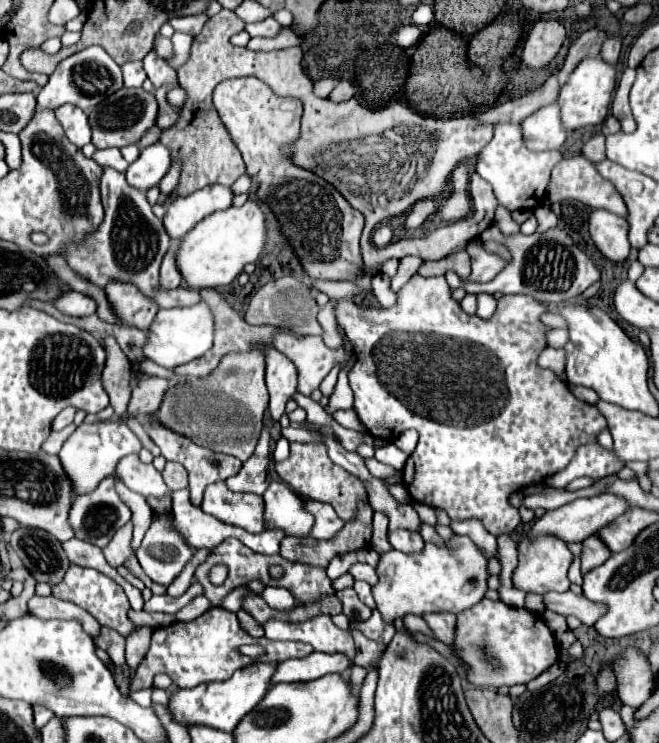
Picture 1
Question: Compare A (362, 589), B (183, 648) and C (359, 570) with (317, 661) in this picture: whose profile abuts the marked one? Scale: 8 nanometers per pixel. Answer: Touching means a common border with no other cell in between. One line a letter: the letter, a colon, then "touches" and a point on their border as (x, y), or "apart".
A: apart
B: touches (296, 658)
C: apart

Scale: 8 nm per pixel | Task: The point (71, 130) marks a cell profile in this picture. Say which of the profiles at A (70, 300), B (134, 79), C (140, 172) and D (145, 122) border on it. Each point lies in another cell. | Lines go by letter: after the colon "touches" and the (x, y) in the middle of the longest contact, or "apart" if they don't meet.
A: apart
B: apart
C: apart
D: touches (90, 127)

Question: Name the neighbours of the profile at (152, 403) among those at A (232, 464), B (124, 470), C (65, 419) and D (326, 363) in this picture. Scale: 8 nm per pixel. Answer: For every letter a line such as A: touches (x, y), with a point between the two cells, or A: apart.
A: touches (148, 413)
B: apart
C: apart
D: apart

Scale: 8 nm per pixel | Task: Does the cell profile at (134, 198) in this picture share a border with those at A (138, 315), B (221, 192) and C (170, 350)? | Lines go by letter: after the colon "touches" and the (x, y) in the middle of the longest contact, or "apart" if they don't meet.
A: touches (136, 287)
B: touches (166, 230)
C: touches (180, 306)

